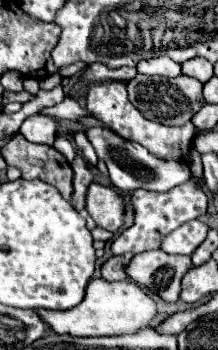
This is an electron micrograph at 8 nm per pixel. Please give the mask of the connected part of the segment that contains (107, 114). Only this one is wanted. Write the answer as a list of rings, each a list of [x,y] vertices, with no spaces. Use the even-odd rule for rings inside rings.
[[[102,82],[102,84],[92,84],[88,90],[86,98],[86,108],[104,124],[108,124],[116,134],[122,134],[126,140],[138,140],[148,152],[160,158],[184,158],[190,152],[192,140],[196,136],[196,128],[192,122],[184,126],[164,126],[160,122],[152,122],[144,118],[128,100],[126,94],[126,84],[124,82]]]

